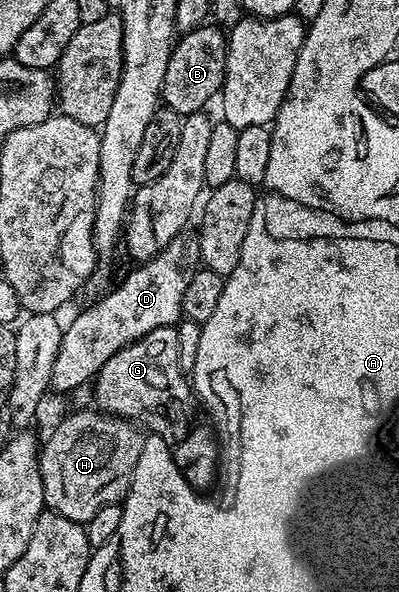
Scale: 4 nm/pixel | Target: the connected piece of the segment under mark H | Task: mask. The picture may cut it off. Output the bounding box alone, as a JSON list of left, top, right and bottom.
[40,408,146,524]

